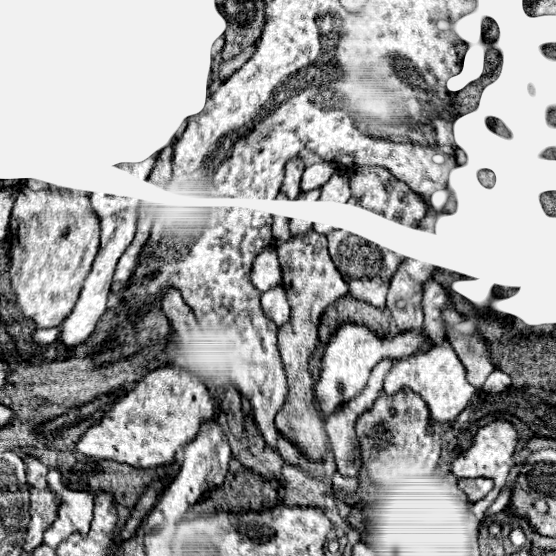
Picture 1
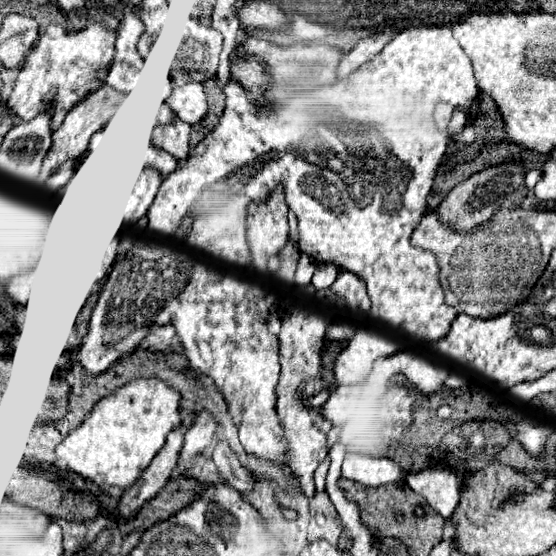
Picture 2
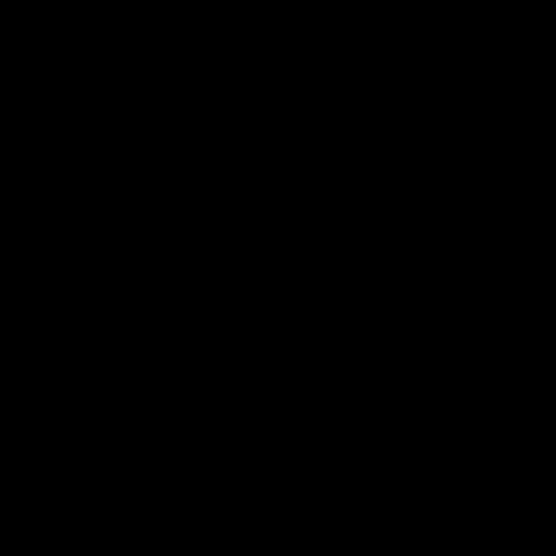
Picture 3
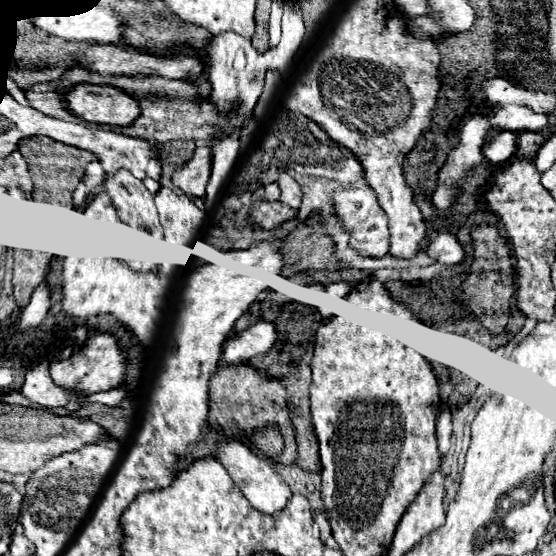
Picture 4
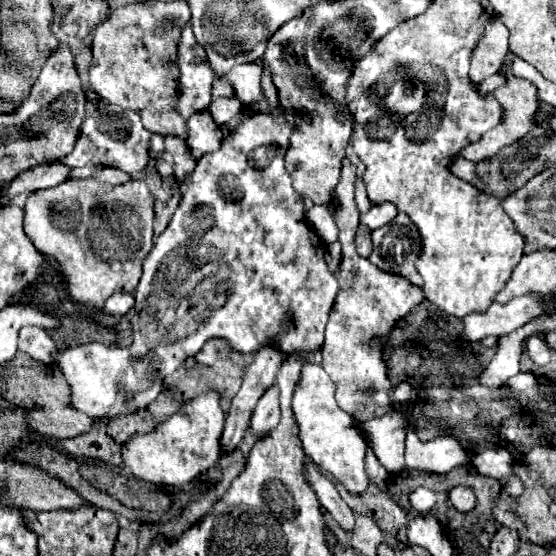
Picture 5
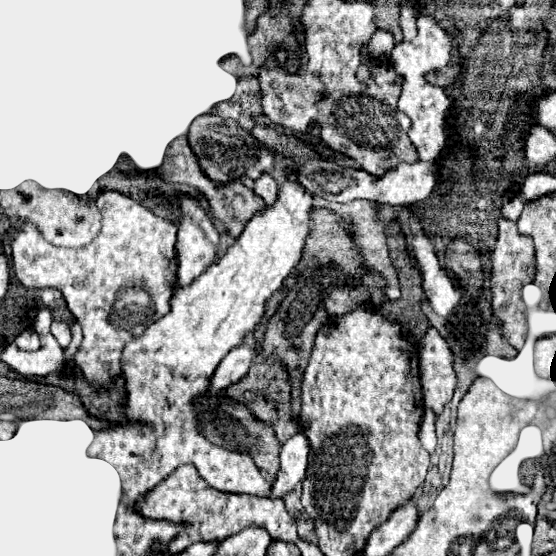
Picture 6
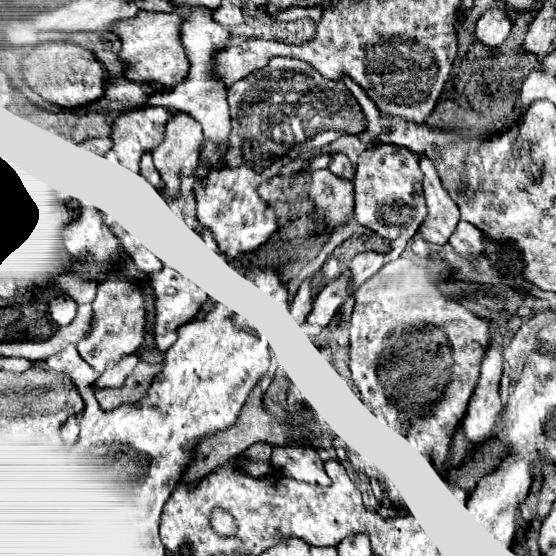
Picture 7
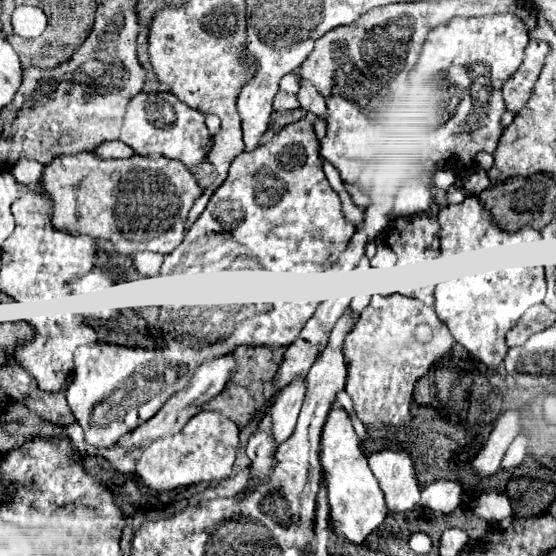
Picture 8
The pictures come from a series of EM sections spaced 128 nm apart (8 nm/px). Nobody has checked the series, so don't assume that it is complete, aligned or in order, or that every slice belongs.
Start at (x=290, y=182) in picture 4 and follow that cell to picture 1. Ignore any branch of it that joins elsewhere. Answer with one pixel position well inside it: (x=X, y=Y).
(x=334, y=194)

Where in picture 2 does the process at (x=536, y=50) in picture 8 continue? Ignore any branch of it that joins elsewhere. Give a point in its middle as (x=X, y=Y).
(x=443, y=113)

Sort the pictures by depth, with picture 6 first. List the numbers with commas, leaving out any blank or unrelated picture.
6, 4, 7, 1, 2, 5, 8

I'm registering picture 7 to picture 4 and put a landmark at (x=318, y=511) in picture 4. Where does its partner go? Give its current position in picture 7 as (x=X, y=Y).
(x=356, y=477)

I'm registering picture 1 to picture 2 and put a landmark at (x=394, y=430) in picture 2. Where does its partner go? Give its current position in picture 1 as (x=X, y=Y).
(x=414, y=441)

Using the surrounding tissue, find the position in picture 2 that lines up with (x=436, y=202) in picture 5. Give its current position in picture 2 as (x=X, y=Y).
(x=374, y=263)

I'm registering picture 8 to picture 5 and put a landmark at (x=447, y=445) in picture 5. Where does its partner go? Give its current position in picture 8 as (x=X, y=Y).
(x=454, y=489)

